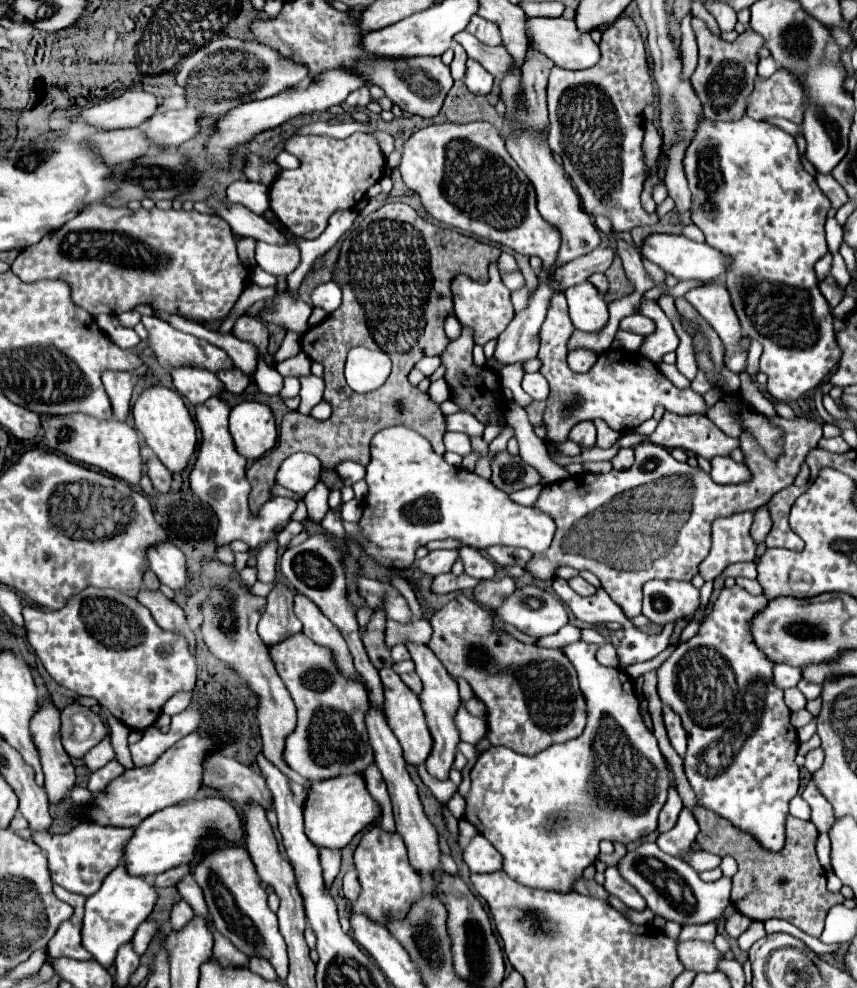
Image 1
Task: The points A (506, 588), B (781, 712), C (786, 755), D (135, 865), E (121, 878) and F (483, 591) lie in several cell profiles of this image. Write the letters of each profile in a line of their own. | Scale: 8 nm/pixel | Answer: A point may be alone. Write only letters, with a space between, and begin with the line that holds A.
A F
B C
D
E

